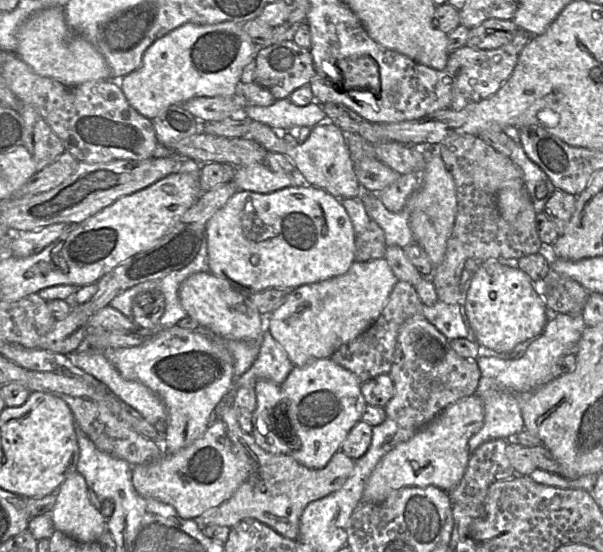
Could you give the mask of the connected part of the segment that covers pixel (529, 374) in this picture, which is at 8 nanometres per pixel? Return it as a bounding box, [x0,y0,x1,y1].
[468,313,585,453]

